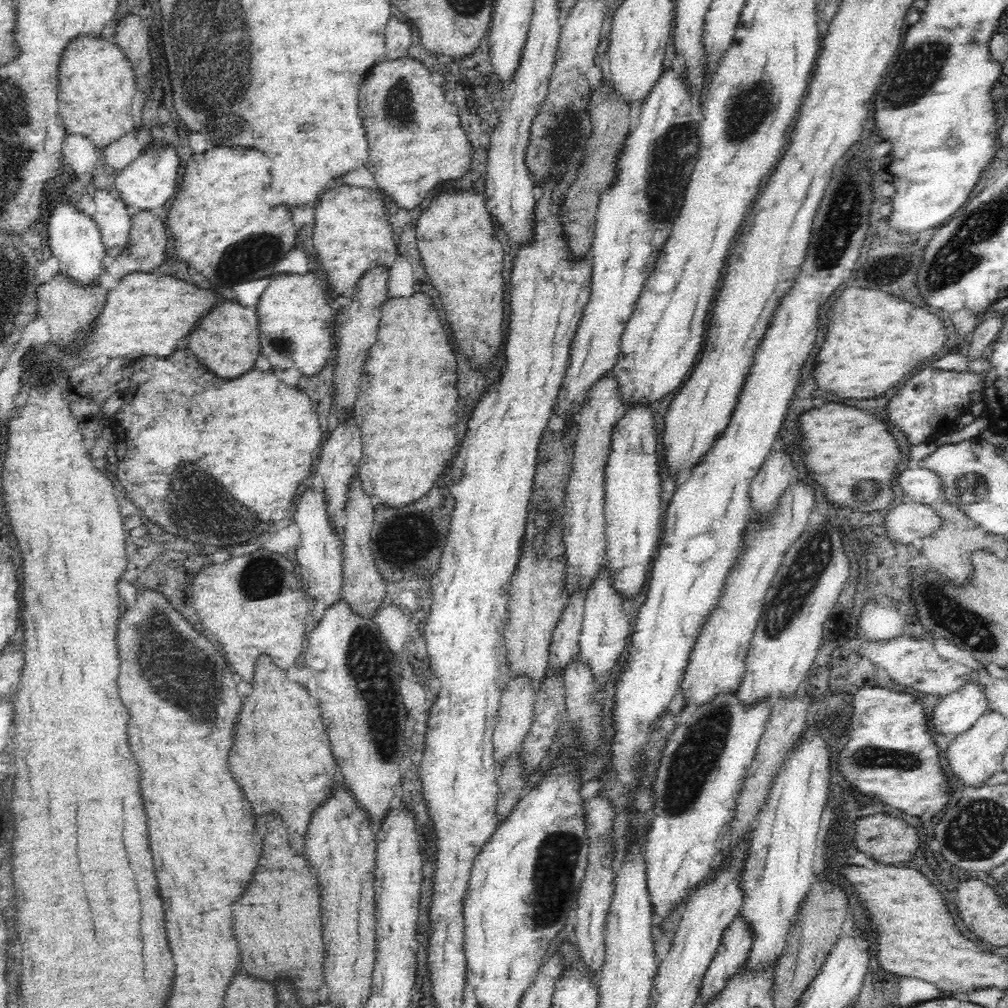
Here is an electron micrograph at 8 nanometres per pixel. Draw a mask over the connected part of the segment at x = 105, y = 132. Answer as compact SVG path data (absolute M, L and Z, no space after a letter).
M80 37L71 42L63 52L62 62L60 62L58 90L59 118L67 134L82 134L98 148L104 150L106 146L110 146L112 142L120 140L135 129L130 113L136 96L135 72L124 51L108 39L94 40Z

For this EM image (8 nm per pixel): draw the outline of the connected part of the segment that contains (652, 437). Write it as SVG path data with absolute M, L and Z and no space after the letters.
M650 406L626 409L624 418L616 424L616 431L612 435L610 458L606 466L605 567L612 588L619 594L621 602L626 603L636 600L646 590L644 584L648 582L652 560L664 530L660 526L662 478L661 461L655 452L658 442L654 423Z

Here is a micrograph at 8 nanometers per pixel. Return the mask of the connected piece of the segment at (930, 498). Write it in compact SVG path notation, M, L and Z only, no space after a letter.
M908 466L900 472L897 482L908 502L932 505L943 493L942 477L935 470Z

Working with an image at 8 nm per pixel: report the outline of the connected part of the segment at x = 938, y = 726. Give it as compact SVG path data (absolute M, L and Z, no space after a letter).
M978 680L964 681L959 689L946 694L934 707L934 729L938 734L960 734L968 730L988 708L986 687Z

